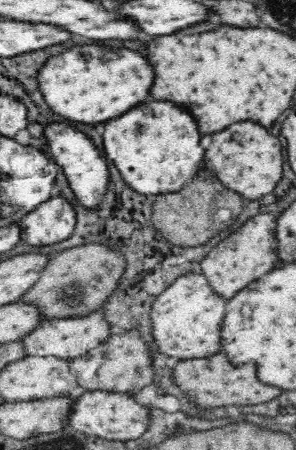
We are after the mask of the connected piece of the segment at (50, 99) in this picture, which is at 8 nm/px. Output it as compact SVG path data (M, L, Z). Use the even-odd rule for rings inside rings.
M102 45L74 47L48 63L38 73L38 89L52 113L76 123L104 123L124 115L148 97L152 85L152 67L136 51L108 49Z

